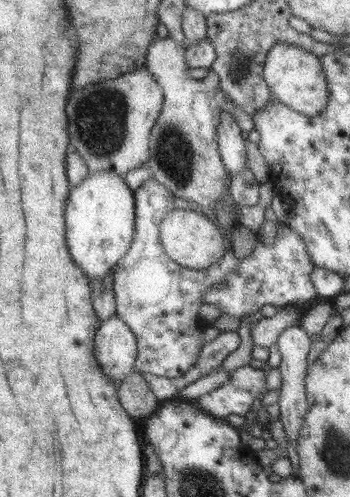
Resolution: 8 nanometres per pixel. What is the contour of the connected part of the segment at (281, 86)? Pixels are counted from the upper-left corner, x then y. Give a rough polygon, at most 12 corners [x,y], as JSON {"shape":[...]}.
{"shape":[[274,43],[263,77],[273,97],[316,116],[330,96],[321,57]]}

